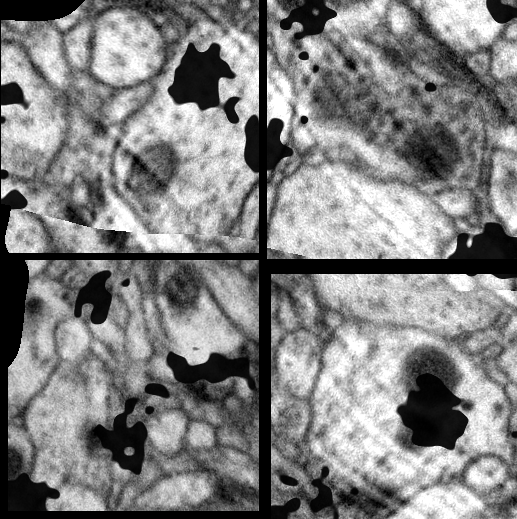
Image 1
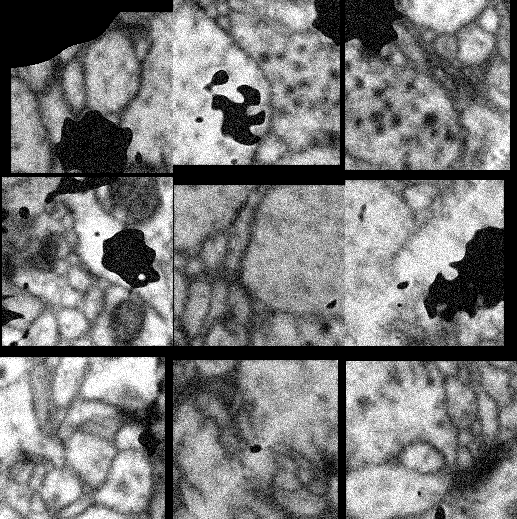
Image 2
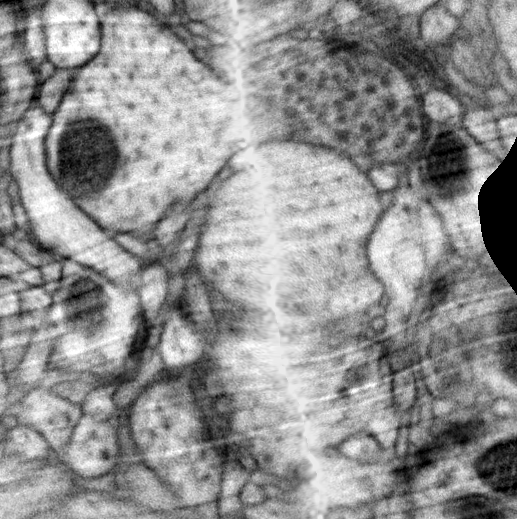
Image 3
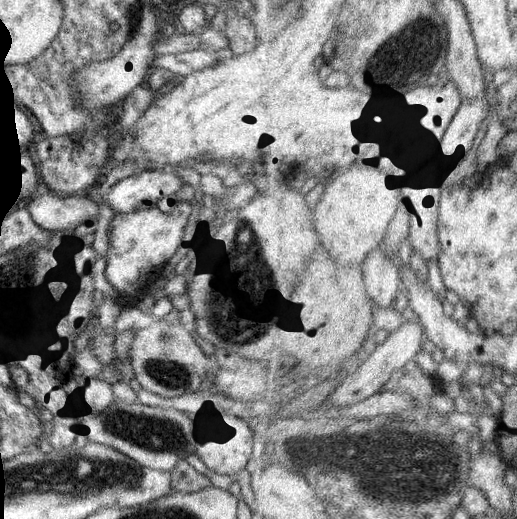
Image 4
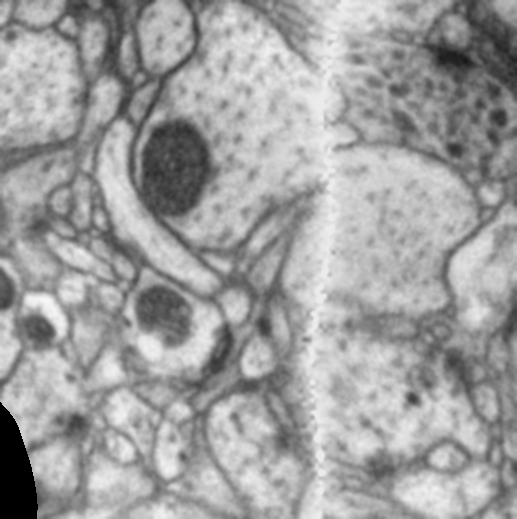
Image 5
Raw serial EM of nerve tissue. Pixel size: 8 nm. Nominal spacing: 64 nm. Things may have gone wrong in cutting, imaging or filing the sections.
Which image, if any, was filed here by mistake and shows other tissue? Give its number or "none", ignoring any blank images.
4

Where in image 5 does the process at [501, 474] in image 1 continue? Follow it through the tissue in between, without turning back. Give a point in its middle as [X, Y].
[448, 457]

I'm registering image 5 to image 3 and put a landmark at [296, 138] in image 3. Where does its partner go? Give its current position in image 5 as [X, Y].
[408, 144]

